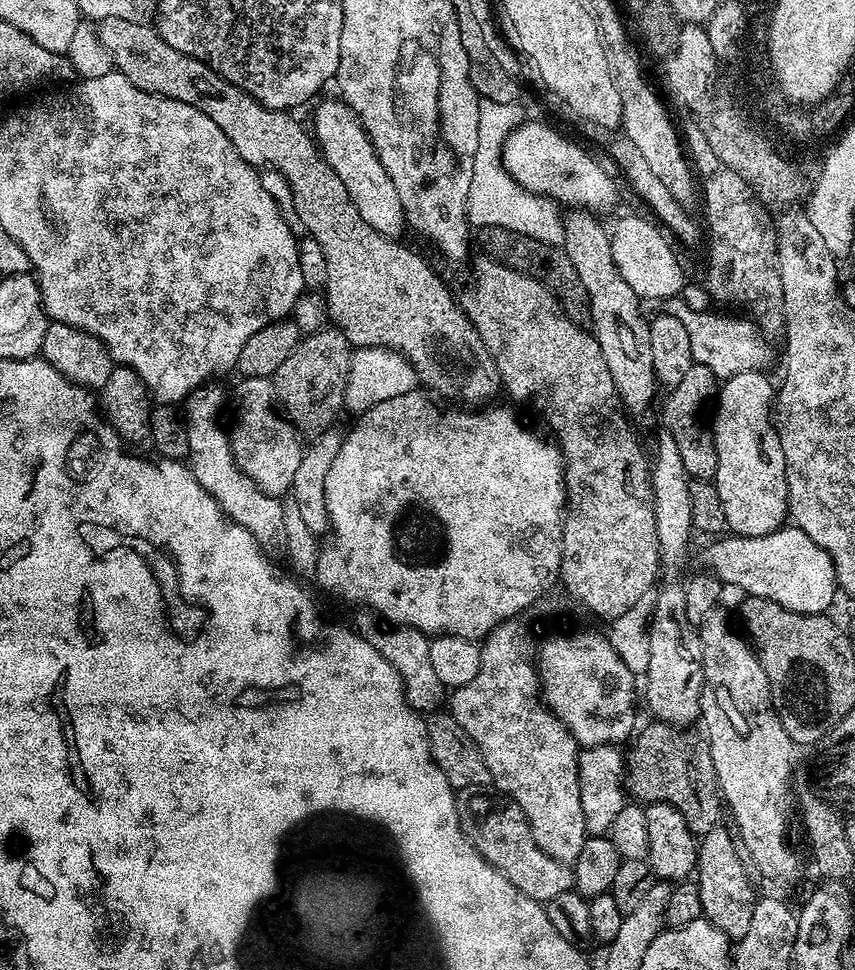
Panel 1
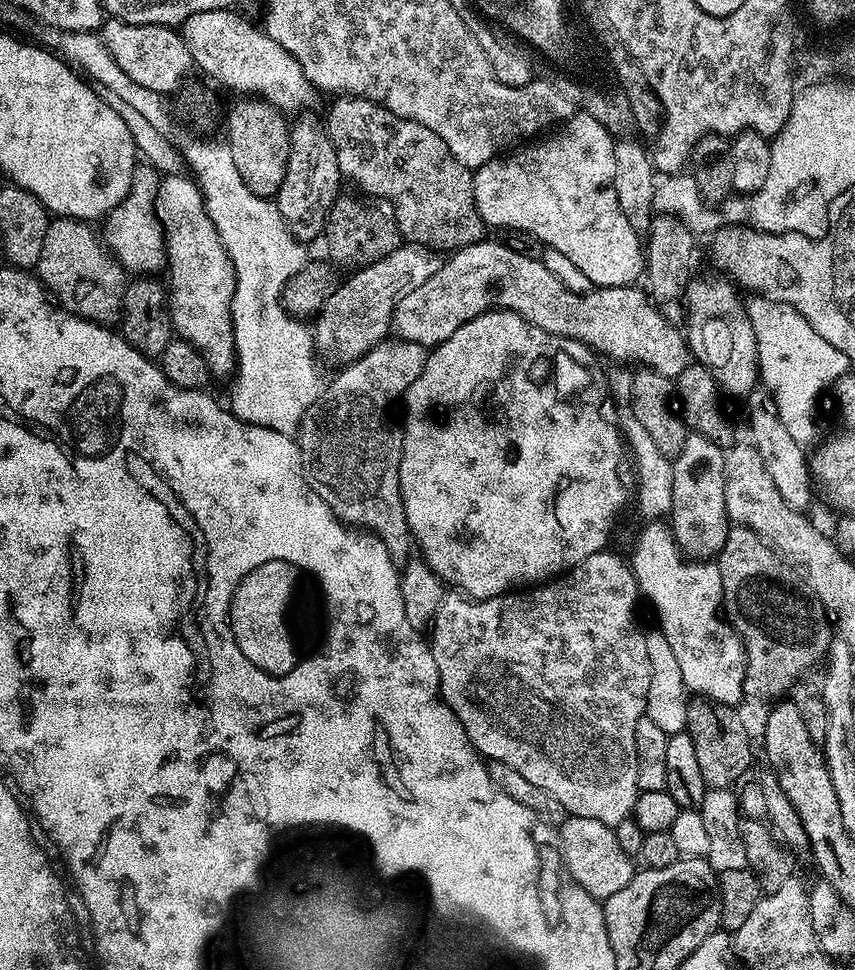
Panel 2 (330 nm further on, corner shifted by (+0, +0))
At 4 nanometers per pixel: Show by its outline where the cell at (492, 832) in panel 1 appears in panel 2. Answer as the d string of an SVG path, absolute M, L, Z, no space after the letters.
M569 815L558 828L558 847L564 854L566 872L577 884L581 884L595 900L606 901L610 894L618 894L634 874L633 857L618 846L616 829L594 818Z

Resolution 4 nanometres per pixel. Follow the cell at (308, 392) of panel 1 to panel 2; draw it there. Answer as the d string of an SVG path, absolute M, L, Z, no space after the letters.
M363 194L355 195L337 196L334 206L328 212L322 237L323 243L328 243L327 259L341 269L348 268L347 270L359 270L366 264L378 262L402 243L393 204L389 200L369 198Z

